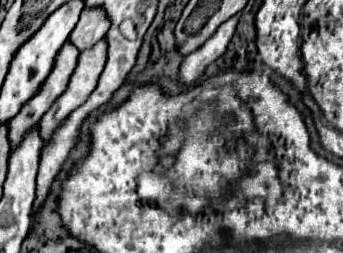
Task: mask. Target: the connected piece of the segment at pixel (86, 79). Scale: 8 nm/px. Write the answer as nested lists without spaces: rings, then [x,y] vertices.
[[[102,39],[98,45],[94,45],[88,51],[82,51],[78,59],[78,67],[68,83],[68,89],[56,103],[50,107],[50,111],[42,117],[40,121],[40,137],[44,137],[44,147],[50,143],[54,131],[58,125],[72,113],[76,107],[80,107],[88,95],[96,89],[98,77],[104,69],[104,59],[106,59],[106,41]]]

